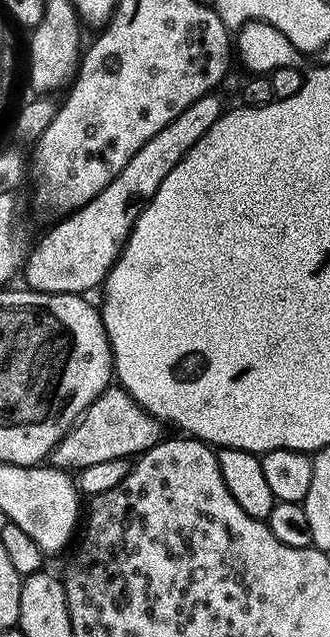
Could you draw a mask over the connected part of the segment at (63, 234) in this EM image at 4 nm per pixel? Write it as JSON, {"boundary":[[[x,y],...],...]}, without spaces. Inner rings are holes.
{"boundary":[[[170,128],[165,131],[157,131],[148,142],[133,154],[133,158],[122,168],[121,174],[117,176],[101,192],[95,195],[89,203],[60,219],[30,252],[24,261],[23,275],[27,282],[26,287],[35,292],[47,293],[73,293],[75,295],[85,294],[89,289],[95,289],[102,285],[106,276],[111,271],[112,265],[117,261],[119,252],[123,244],[127,241],[128,234],[131,233],[136,219],[145,205],[151,200],[153,194],[157,192],[157,187],[161,186],[165,175],[177,166],[177,162],[184,155],[187,149],[187,134],[183,129]]]}

